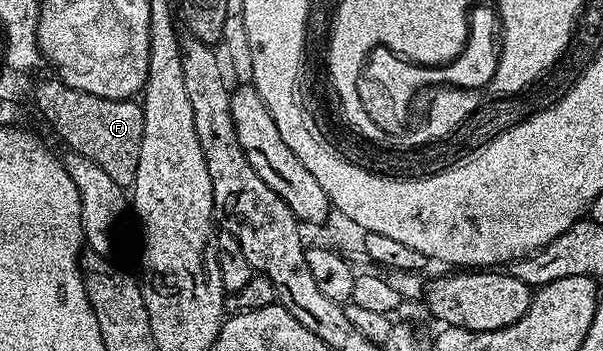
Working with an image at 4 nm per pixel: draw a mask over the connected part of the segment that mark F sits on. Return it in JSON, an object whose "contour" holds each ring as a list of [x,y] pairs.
{"contour":[[[49,76],[36,86],[36,106],[48,121],[49,128],[65,142],[69,151],[94,161],[115,184],[123,188],[131,187],[136,181],[144,127],[144,112],[139,101],[78,92],[59,78]]]}

